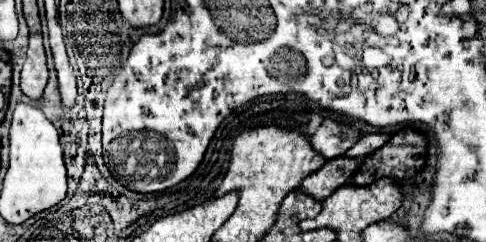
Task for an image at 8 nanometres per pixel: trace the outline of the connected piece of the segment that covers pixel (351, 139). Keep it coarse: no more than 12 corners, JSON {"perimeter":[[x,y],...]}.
{"perimeter":[[328,117],[312,135],[326,159],[344,155],[358,139],[352,129]]}

